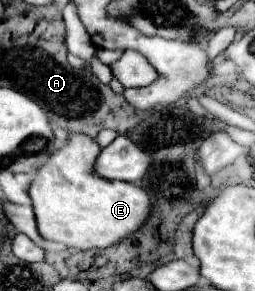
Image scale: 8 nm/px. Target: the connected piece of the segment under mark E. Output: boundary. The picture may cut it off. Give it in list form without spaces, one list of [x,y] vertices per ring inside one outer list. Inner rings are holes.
[[[71,132],[67,146],[53,152],[31,182],[31,200],[37,216],[39,234],[45,240],[63,242],[69,248],[109,248],[125,236],[137,232],[153,212],[149,194],[131,182],[105,180],[95,172],[95,158],[101,146],[85,136]]]

